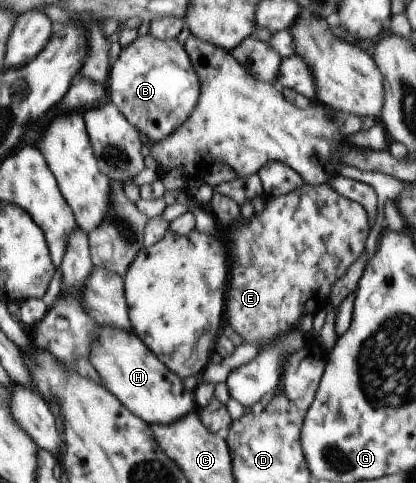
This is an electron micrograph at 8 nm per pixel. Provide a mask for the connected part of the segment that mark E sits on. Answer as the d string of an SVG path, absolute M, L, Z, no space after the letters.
M326 184L310 187L310 195L301 195L301 190L296 189L288 194L266 195L265 198L264 211L250 217L248 223L228 226L228 255L232 261L222 317L224 324L240 337L241 343L258 346L258 349L272 344L278 337L288 334L290 329L296 331L294 325L298 324L302 315L312 315L324 309L335 281L363 253L364 241L371 226L360 204L339 196Z

